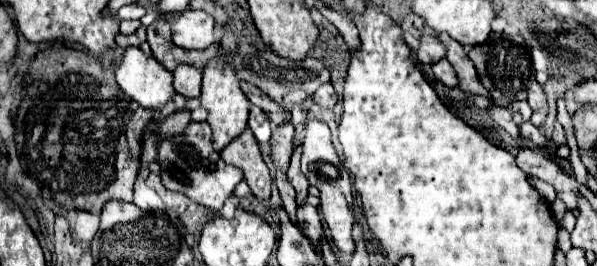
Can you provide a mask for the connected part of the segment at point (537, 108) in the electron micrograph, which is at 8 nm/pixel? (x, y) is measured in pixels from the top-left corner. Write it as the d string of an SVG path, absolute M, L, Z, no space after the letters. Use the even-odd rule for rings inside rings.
M532 83L530 87L528 87L528 103L530 103L530 107L532 107L532 123L536 125L536 127L542 127L544 125L544 119L546 119L546 115L548 115L548 103L546 103L546 95L544 95L544 91L542 91L542 85L540 83Z

